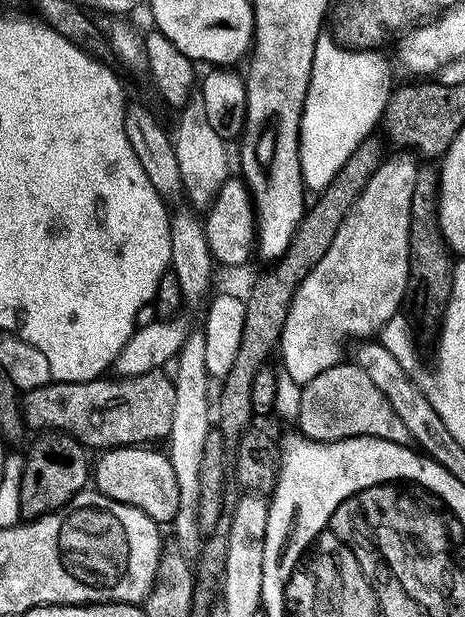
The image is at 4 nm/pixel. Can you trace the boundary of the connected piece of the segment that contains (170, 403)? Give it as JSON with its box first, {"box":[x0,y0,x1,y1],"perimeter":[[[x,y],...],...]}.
{"box":[21,370,175,450],"perimeter":[[[158,370],[138,376],[109,379],[98,378],[85,384],[59,380],[24,393],[21,397],[21,413],[25,419],[26,429],[63,432],[73,436],[89,450],[93,450],[93,447],[108,450],[120,446],[145,446],[150,442],[157,442],[153,440],[164,441],[172,430],[172,414],[175,412],[174,377],[168,371]]]}

